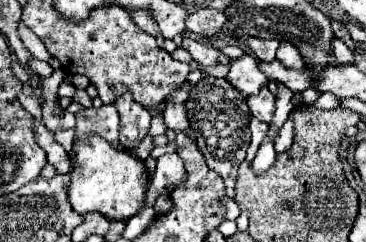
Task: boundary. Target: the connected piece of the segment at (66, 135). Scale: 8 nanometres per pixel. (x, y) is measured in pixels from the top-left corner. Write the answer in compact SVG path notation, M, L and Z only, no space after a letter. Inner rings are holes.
M58 128L58 130L52 130L54 134L56 134L56 140L68 150L68 154L72 156L72 138L74 138L74 128L68 128L68 130L64 130L64 128Z

